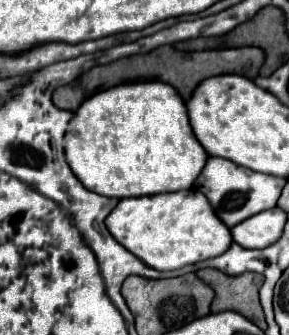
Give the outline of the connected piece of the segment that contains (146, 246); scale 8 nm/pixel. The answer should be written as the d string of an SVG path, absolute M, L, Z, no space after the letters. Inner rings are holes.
M197 189L121 199L105 219L105 225L119 245L157 271L171 271L217 257L233 243L229 227L213 215L209 201Z

